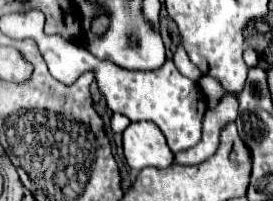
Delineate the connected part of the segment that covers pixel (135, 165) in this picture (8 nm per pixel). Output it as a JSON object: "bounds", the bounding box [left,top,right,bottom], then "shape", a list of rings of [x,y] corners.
{"bounds":[123,122,173,170],"shape":[[[131,122],[123,132],[123,154],[133,170],[147,166],[167,168],[173,164],[173,152],[165,136],[153,122]]]}

